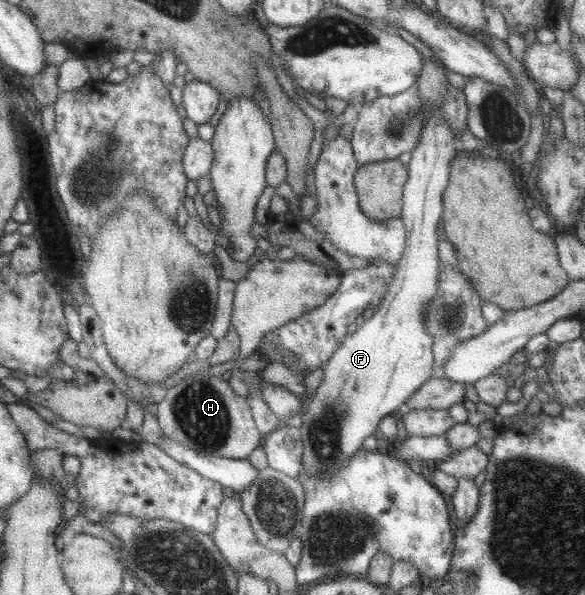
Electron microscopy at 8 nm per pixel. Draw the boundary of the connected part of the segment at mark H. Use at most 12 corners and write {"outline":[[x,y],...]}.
{"outline":[[203,370],[154,407],[163,434],[246,459],[262,442],[247,400]]}

